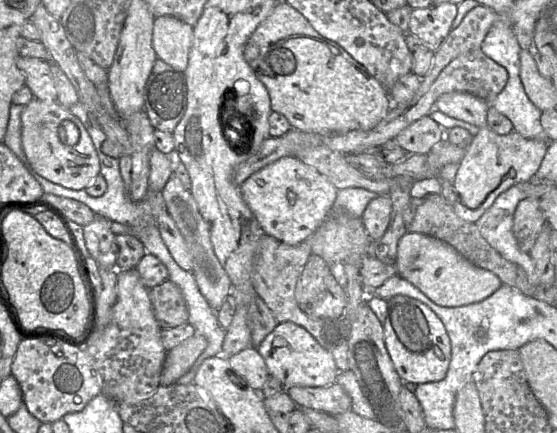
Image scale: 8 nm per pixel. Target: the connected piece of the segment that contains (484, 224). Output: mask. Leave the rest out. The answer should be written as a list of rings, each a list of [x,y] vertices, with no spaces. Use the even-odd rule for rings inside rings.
[[[532,181],[518,183],[510,187],[508,190],[500,194],[493,205],[480,217],[475,223],[485,240],[506,260],[521,266],[529,282],[534,285],[539,285],[538,275],[533,259],[529,253],[520,250],[517,240],[513,233],[513,217],[518,203],[526,197],[526,189]]]

